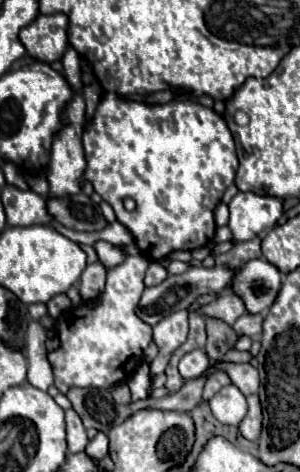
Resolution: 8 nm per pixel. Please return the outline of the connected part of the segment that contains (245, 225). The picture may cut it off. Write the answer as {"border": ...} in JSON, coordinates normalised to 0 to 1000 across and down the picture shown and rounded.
{"border":[[[793,407],[767,441],[767,487],[780,508],[840,508],[860,496],[900,487],[940,458],[940,424],[920,415],[873,415],[847,407]]]}

